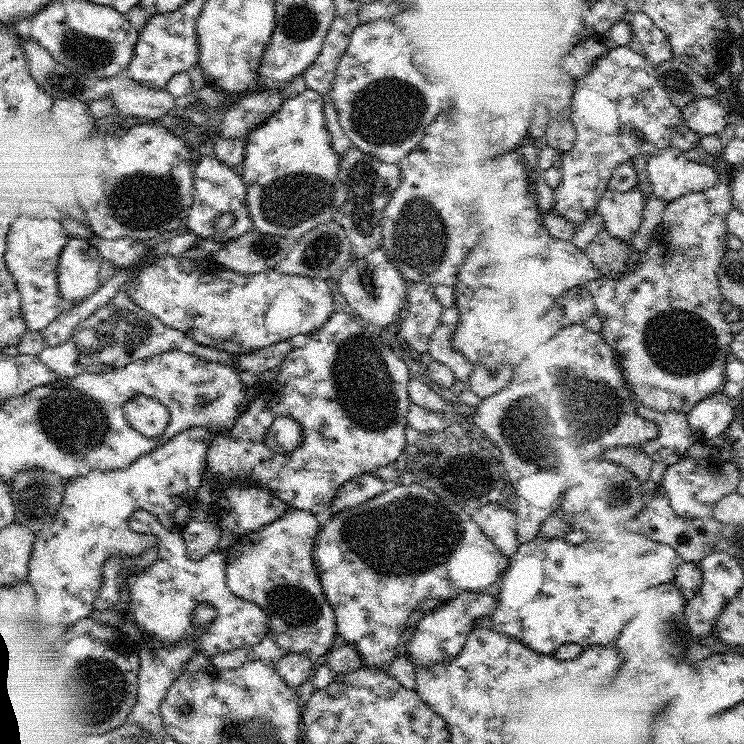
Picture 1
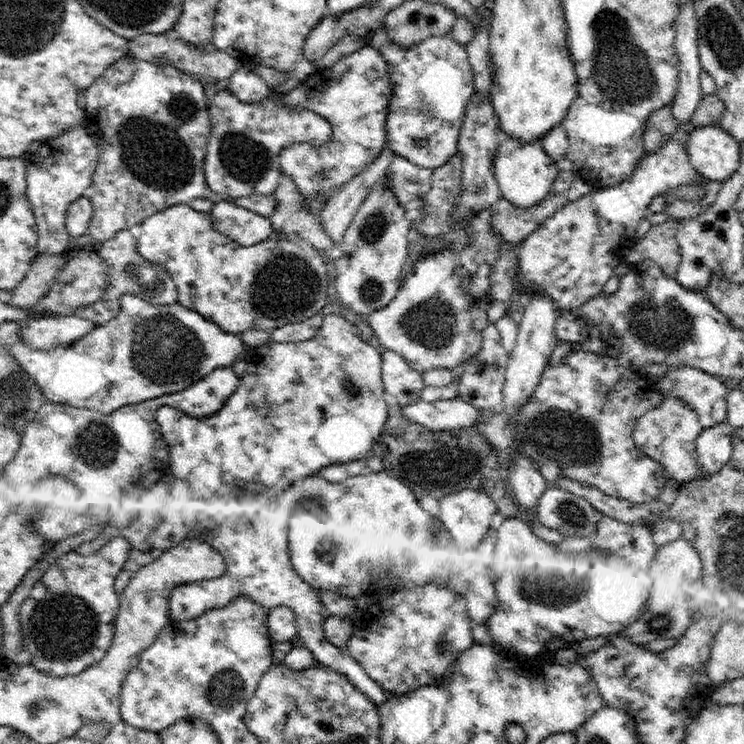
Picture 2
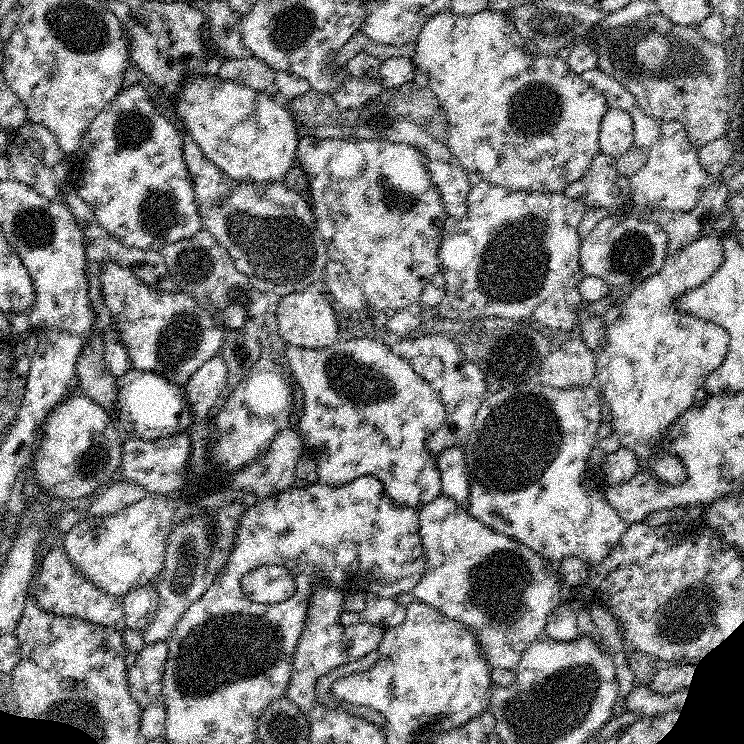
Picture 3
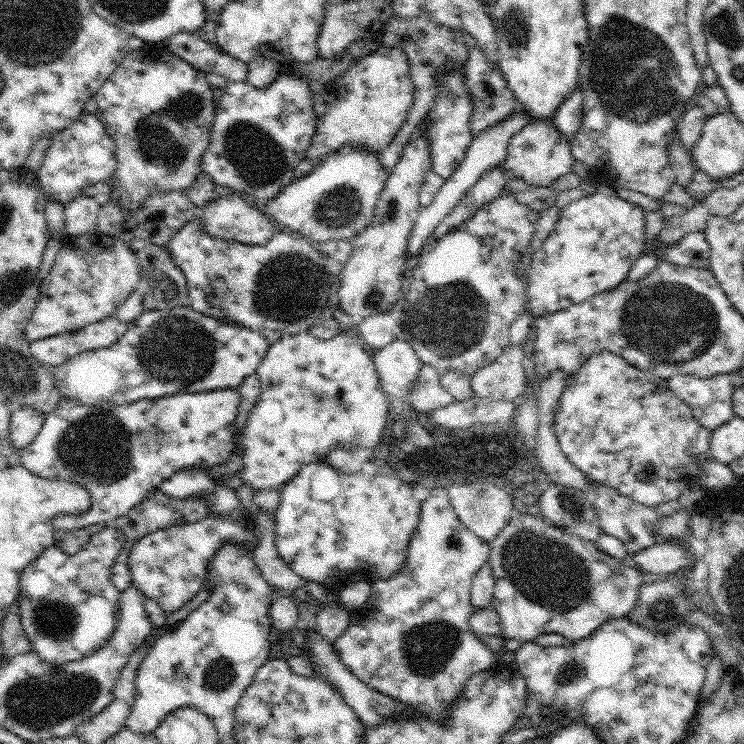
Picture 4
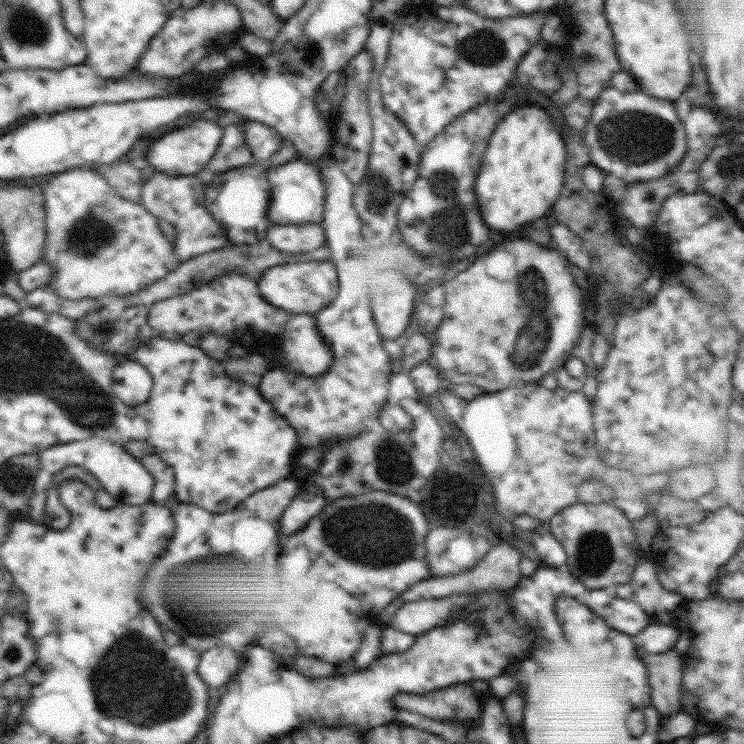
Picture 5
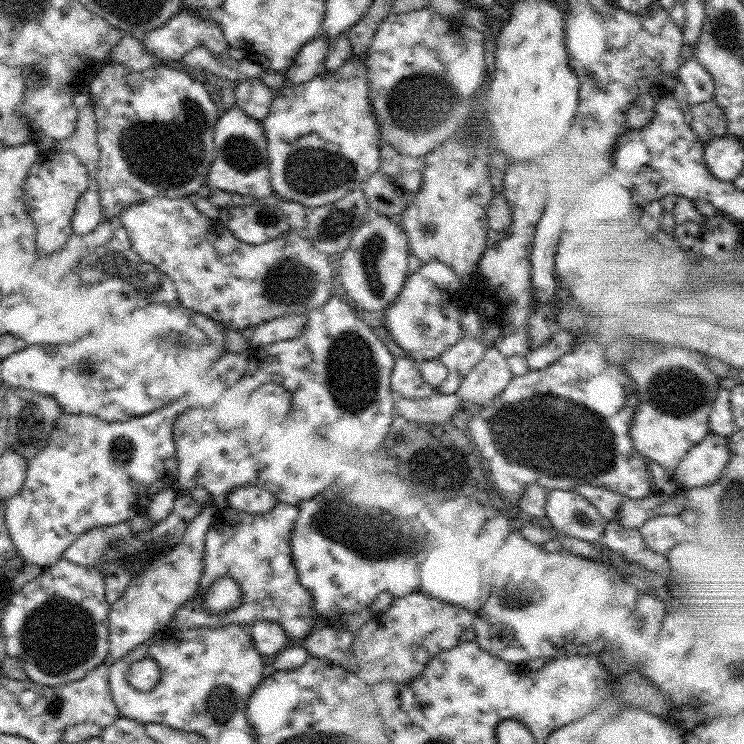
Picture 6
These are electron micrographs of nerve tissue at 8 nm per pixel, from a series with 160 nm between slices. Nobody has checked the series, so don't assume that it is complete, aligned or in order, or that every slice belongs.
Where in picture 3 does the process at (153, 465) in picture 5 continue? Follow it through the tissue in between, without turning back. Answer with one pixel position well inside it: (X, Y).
(386, 612)

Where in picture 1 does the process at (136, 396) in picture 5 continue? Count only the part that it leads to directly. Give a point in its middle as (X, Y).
(147, 414)

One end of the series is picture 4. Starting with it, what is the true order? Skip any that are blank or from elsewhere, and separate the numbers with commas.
4, 2, 6, 1, 3, 5

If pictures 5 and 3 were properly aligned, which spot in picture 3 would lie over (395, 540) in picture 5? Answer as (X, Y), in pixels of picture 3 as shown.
(532, 429)

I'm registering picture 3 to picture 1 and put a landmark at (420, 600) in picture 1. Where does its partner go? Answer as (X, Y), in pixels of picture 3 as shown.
(576, 464)

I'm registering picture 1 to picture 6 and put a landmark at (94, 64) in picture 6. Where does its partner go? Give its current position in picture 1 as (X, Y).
(64, 121)

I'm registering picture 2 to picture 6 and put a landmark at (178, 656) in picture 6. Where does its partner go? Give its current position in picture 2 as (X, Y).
(180, 653)

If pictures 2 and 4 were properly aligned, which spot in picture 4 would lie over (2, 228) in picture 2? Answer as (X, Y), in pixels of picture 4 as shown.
(12, 230)

